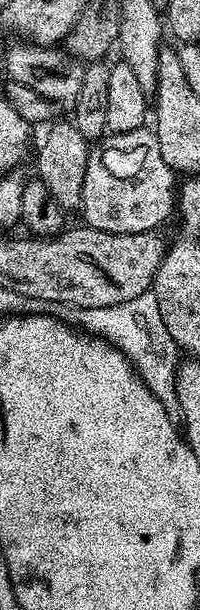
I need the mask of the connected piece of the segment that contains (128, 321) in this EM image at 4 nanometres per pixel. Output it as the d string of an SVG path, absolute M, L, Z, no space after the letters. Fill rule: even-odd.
M152 289L144 291L131 301L123 301L119 305L106 307L71 307L68 308L68 322L82 332L96 335L119 348L129 358L136 372L147 386L155 393L164 407L170 409L178 406L177 401L177 369L179 366L179 348L167 333L167 325L163 325L163 313L159 313L159 301Z

